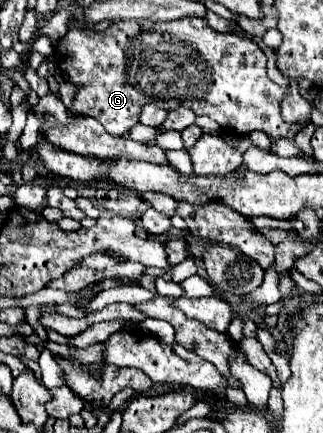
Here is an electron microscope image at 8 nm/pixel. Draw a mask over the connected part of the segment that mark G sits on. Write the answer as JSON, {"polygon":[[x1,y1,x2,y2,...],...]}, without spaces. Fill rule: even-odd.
{"polygon":[[184,18,162,24,150,20,118,20,104,32,70,30,62,40,58,40,54,58,58,68,64,70,76,86,76,96,68,112,98,118,112,136,122,136,126,130,136,126,142,106,150,102,164,110,176,110,180,106,190,108,196,116,210,116,226,132,262,130,272,140,294,138,298,132,298,126,290,126,280,114,280,100,286,96,288,88,280,88,266,76,264,52,248,38,212,30,202,18]]}

